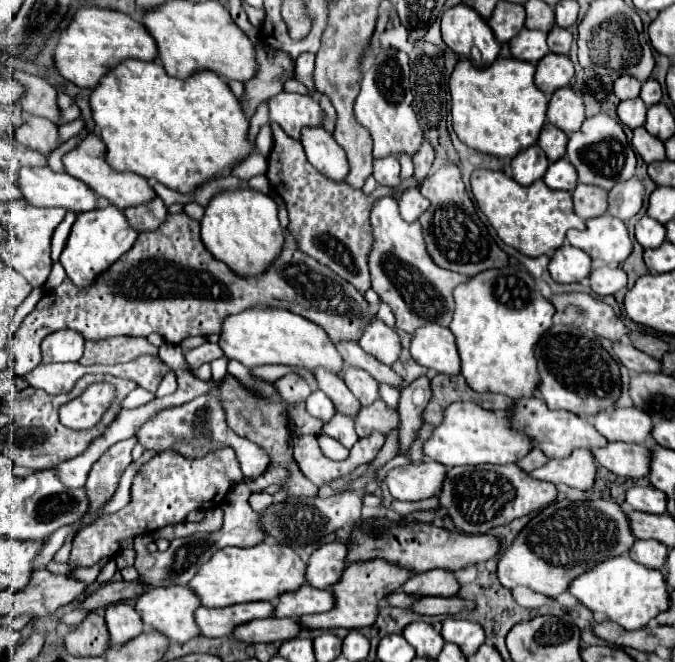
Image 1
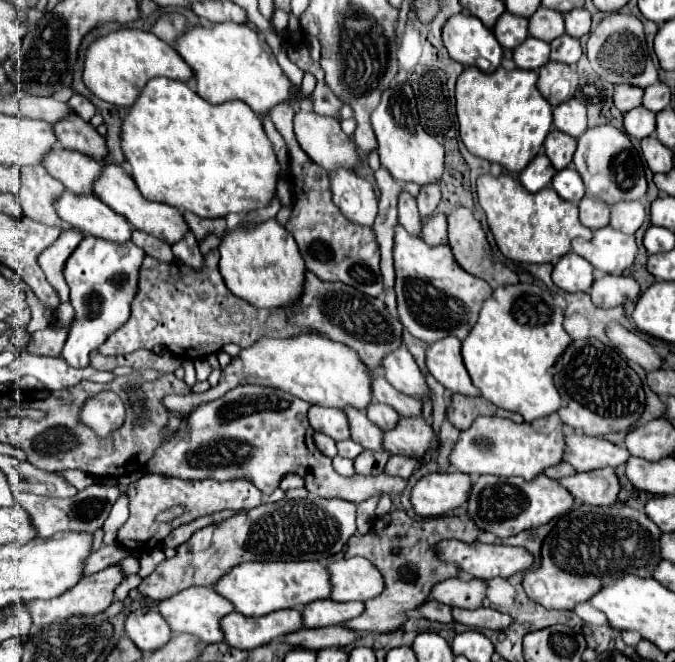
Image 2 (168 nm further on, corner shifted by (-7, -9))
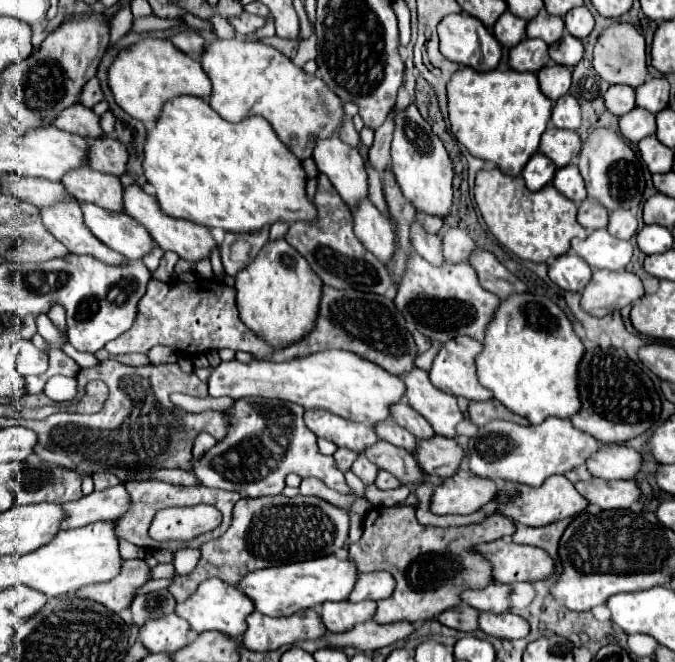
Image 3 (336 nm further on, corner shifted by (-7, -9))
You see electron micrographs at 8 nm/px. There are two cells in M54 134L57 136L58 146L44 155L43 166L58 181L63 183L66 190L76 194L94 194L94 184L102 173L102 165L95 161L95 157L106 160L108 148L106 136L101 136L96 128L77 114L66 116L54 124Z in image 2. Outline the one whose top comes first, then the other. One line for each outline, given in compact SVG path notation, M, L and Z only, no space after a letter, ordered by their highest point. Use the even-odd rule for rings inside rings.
M77 114L66 116L54 124L54 134L57 136L58 146L77 151L90 158L108 158L106 136L101 136L96 128Z
M55 146L44 155L43 166L66 190L76 194L94 194L94 184L102 165L83 153Z

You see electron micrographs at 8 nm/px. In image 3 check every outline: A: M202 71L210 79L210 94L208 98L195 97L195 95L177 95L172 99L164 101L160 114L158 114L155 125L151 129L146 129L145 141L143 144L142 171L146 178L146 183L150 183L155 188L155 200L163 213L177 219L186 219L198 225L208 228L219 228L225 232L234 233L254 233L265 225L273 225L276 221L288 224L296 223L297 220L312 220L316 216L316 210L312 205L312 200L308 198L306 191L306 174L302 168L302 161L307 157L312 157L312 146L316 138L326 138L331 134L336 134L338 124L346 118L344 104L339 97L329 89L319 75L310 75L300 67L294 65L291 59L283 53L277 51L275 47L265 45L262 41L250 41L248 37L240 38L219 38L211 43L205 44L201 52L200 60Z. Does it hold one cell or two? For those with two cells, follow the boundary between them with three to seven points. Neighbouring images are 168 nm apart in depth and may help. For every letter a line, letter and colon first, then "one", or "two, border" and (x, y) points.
A: two, border (205, 99), (222, 118), (232, 122), (251, 114), (260, 115), (301, 161)

